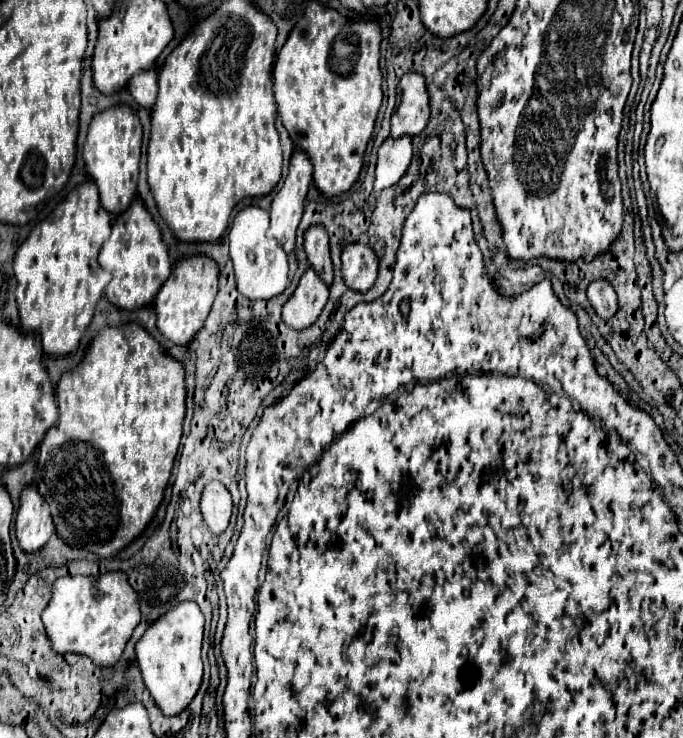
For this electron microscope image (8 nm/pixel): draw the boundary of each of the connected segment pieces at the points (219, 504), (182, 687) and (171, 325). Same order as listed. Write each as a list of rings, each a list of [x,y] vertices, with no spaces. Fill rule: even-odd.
[[[209,484],[203,490],[201,498],[201,514],[213,536],[219,536],[231,518],[231,494],[223,484]]]
[[[179,602],[159,620],[155,620],[143,638],[137,642],[137,664],[143,672],[145,688],[151,692],[159,710],[165,716],[177,716],[187,708],[201,686],[203,662],[201,662],[201,640],[203,640],[203,612],[197,602]]]
[[[185,256],[171,268],[171,276],[165,280],[153,302],[157,328],[165,338],[169,338],[173,344],[189,344],[193,340],[193,336],[203,328],[203,322],[215,300],[217,278],[219,266],[209,256]]]

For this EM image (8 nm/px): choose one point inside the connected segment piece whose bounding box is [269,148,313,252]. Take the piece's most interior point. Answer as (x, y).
(287, 206)

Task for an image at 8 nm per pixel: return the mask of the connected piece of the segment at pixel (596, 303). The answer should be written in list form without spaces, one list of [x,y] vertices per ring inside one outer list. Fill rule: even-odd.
[[[595,280],[587,288],[587,300],[595,314],[603,320],[609,320],[617,314],[617,294],[607,280]]]

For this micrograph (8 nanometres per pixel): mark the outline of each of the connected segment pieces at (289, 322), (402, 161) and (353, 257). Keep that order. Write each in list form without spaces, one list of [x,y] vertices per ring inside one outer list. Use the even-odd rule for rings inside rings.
[[[311,268],[305,270],[295,292],[283,306],[285,326],[289,326],[293,330],[303,330],[307,326],[311,326],[317,320],[317,316],[321,314],[327,298],[329,298],[329,290],[321,282],[321,278]]]
[[[409,136],[387,138],[377,152],[373,192],[381,192],[381,190],[393,186],[409,168],[411,158],[413,158],[413,150],[411,150]]]
[[[361,242],[343,248],[341,276],[347,288],[355,292],[367,292],[377,278],[377,256],[373,250]]]

